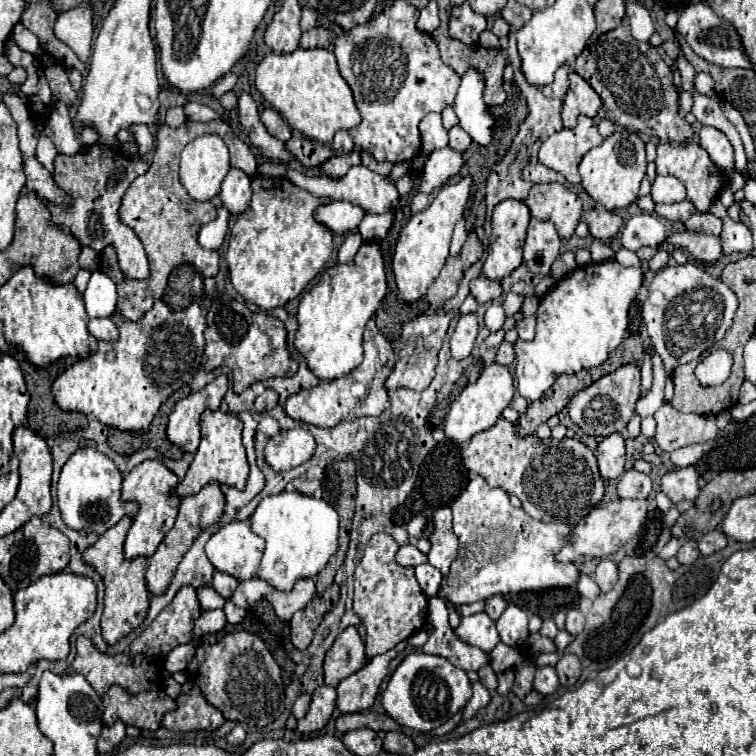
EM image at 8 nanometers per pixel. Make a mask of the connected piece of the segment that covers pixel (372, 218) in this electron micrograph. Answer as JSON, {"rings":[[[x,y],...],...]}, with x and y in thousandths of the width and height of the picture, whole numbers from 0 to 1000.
{"rings":[[[519,280],[511,283],[487,283],[474,299],[474,307],[481,320],[492,317],[492,312],[511,312],[513,302],[519,296]]]}

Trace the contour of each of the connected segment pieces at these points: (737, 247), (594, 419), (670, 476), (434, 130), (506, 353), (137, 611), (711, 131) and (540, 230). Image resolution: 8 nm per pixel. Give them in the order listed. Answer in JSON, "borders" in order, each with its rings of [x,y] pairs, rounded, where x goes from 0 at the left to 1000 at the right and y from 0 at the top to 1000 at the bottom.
{"borders":[[[[947,265],[947,270],[942,270],[939,280],[950,288],[955,288],[958,294],[958,304],[952,310],[955,317],[955,336],[968,336],[968,333],[995,333],[995,315],[992,315],[992,304],[987,302],[987,296],[974,296],[966,291],[960,275],[952,270],[952,265]]],[[[825,481],[815,492],[796,497],[794,503],[783,505],[772,519],[765,519],[754,534],[754,553],[759,561],[767,563],[767,569],[786,579],[802,579],[804,574],[823,571],[831,561],[831,556],[839,548],[841,529],[847,524],[847,484],[844,481]]],[[[907,616],[907,619],[897,619],[897,622],[889,622],[889,624],[881,624],[876,630],[876,638],[873,638],[873,646],[876,651],[894,667],[899,661],[918,661],[926,651],[926,643],[923,643],[923,622],[921,616]]],[[[566,148],[558,161],[553,164],[556,169],[556,185],[558,185],[558,201],[569,204],[579,196],[593,193],[593,175],[585,167],[585,156],[579,148]]],[[[664,452],[661,460],[659,460],[659,468],[656,468],[656,479],[667,481],[667,484],[675,484],[680,479],[680,455]]],[[[164,683],[153,696],[143,698],[130,714],[127,720],[116,722],[108,730],[108,741],[122,749],[138,770],[138,812],[135,812],[135,844],[140,847],[140,852],[153,852],[161,841],[169,841],[175,833],[180,833],[188,820],[193,817],[196,810],[196,780],[193,780],[193,767],[190,767],[190,757],[193,757],[193,738],[177,738],[177,741],[167,741],[164,738],[164,712],[167,704],[172,698],[175,688],[169,683]]],[[[929,167],[926,175],[926,193],[939,204],[939,212],[958,228],[966,230],[971,225],[971,196],[963,188],[960,177],[942,167]]],[[[701,291],[698,315],[693,323],[693,352],[712,365],[725,365],[730,347],[741,336],[741,312],[733,296]]]]}

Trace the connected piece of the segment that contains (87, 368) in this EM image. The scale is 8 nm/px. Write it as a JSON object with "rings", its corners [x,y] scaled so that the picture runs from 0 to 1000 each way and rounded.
{"rings":[[[209,397],[198,413],[190,415],[185,426],[172,426],[156,413],[148,418],[148,423],[156,429],[159,447],[156,452],[130,452],[130,463],[114,474],[93,484],[87,492],[82,492],[71,508],[69,519],[74,526],[74,534],[87,545],[108,545],[127,550],[135,561],[151,563],[156,569],[167,571],[183,571],[198,563],[201,553],[209,548],[214,532],[228,524],[238,511],[249,508],[259,489],[267,481],[267,466],[270,466],[270,437],[272,437],[272,421],[267,418],[265,405],[257,399],[241,413],[225,410],[214,397]]]}

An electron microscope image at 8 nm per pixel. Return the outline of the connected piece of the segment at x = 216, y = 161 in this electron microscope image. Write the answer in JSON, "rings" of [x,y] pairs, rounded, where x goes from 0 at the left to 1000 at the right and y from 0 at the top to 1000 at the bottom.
{"rings":[[[270,177],[257,183],[254,188],[246,190],[246,196],[241,198],[241,209],[238,209],[238,241],[246,249],[249,259],[259,267],[272,267],[280,265],[294,246],[294,238],[299,235],[304,225],[304,204],[302,196],[296,190],[296,185],[288,177]]]}

